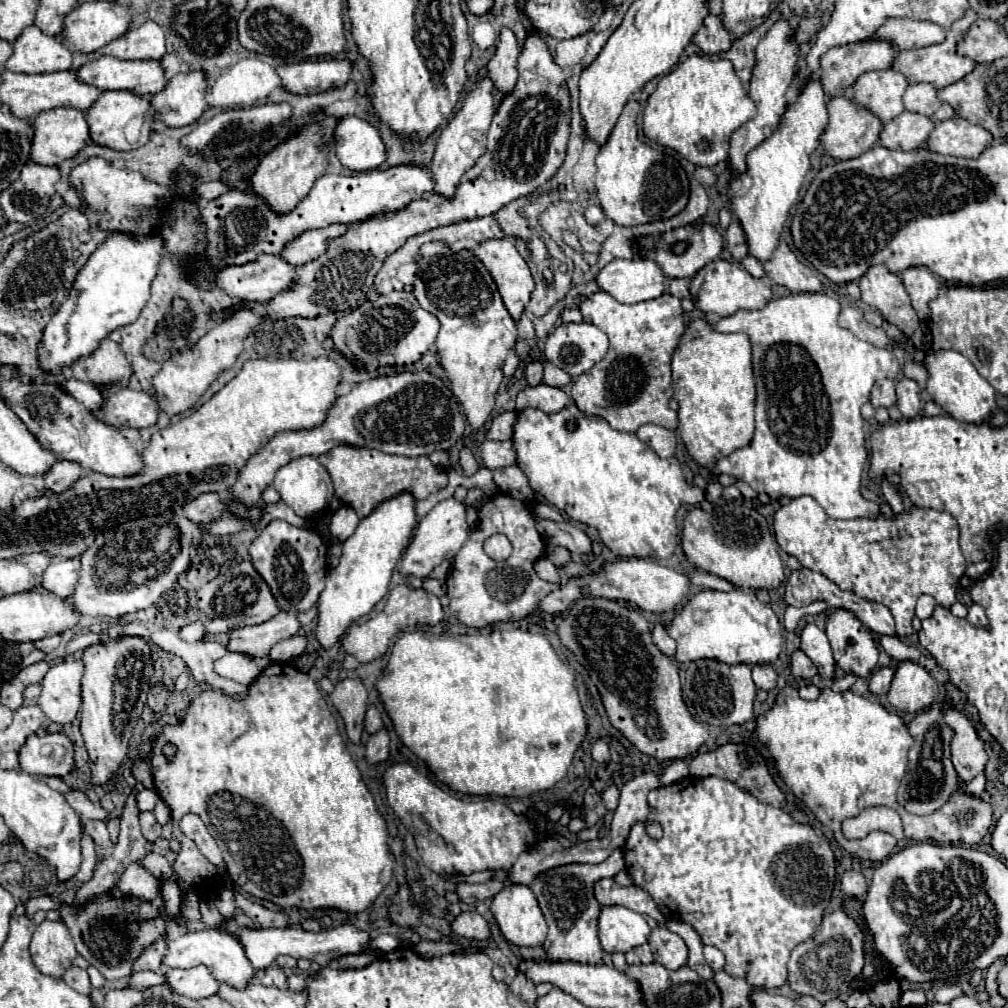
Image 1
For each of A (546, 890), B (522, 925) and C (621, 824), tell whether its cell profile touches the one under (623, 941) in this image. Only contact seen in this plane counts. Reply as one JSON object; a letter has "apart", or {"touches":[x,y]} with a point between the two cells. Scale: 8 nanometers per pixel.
{"A":{"touches":[597,931]},"B":"apart","C":"apart"}

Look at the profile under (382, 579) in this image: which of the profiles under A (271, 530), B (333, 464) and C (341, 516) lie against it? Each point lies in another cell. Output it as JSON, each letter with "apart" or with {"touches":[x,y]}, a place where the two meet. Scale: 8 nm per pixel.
{"A":{"touches":[324,587]},"B":{"touches":[389,497]},"C":{"touches":[353,531]}}

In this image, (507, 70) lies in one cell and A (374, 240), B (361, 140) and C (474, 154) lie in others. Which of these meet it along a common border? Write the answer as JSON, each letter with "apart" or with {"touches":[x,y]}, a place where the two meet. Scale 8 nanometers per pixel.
{"A":{"touches":[517,71]},"B":"apart","C":{"touches":[490,77]}}

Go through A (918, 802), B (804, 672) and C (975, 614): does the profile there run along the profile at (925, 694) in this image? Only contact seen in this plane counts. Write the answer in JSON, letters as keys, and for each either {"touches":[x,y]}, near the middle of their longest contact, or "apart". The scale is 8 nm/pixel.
{"A":{"touches":[926,708]},"B":"apart","C":"apart"}

